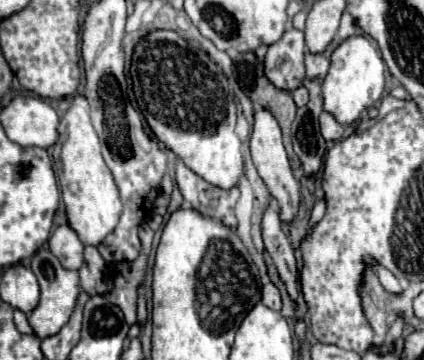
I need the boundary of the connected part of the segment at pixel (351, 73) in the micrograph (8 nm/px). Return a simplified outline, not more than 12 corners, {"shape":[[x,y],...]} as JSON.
{"shape":[[344,39],[322,81],[324,111],[352,125],[384,91],[384,61]]}

